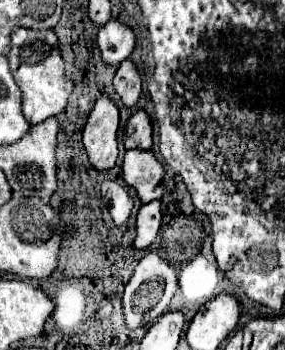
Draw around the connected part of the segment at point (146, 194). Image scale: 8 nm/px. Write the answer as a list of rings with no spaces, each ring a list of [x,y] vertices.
[[[127,151],[123,159],[123,181],[137,191],[141,203],[151,203],[161,197],[163,185],[161,179],[165,169],[153,157],[151,151]]]

